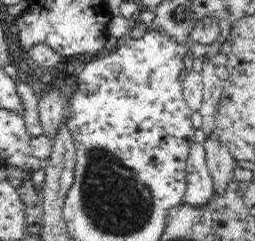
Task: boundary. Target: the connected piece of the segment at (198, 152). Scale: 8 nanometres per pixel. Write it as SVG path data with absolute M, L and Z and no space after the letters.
M193 143L186 160L186 192L184 202L192 206L203 206L215 193L215 184L206 161L203 143Z

